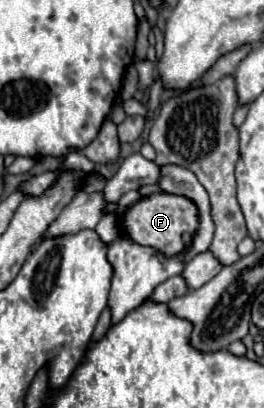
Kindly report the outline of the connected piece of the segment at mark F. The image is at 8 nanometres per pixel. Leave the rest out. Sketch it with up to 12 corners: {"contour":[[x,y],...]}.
{"contour":[[159,192],[119,216],[121,236],[167,258],[197,234],[199,208]]}

